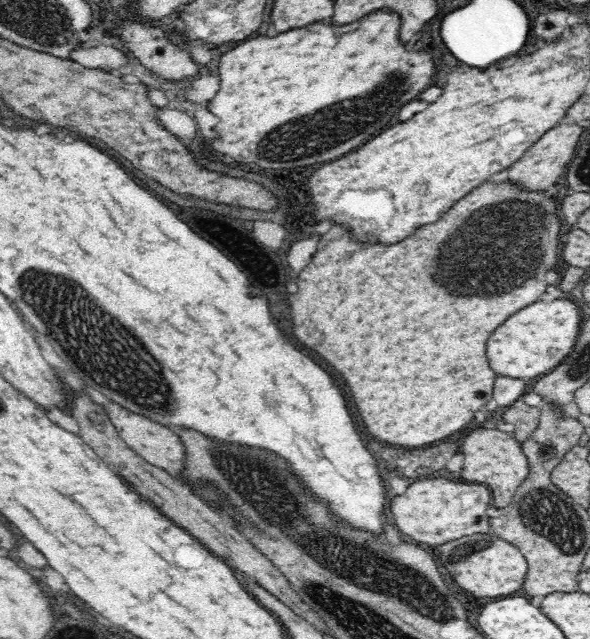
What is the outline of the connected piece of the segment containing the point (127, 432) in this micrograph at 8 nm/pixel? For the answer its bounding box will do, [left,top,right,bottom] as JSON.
[103,401,185,478]

